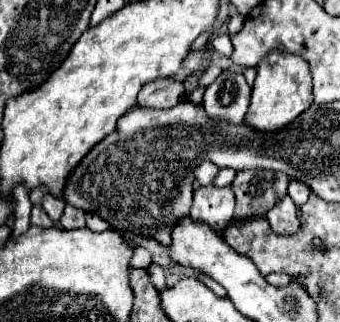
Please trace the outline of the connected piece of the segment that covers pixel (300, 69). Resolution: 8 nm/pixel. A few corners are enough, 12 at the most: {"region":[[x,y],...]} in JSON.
{"region":[[271,53],[257,65],[245,123],[261,133],[311,105],[309,63]]}

